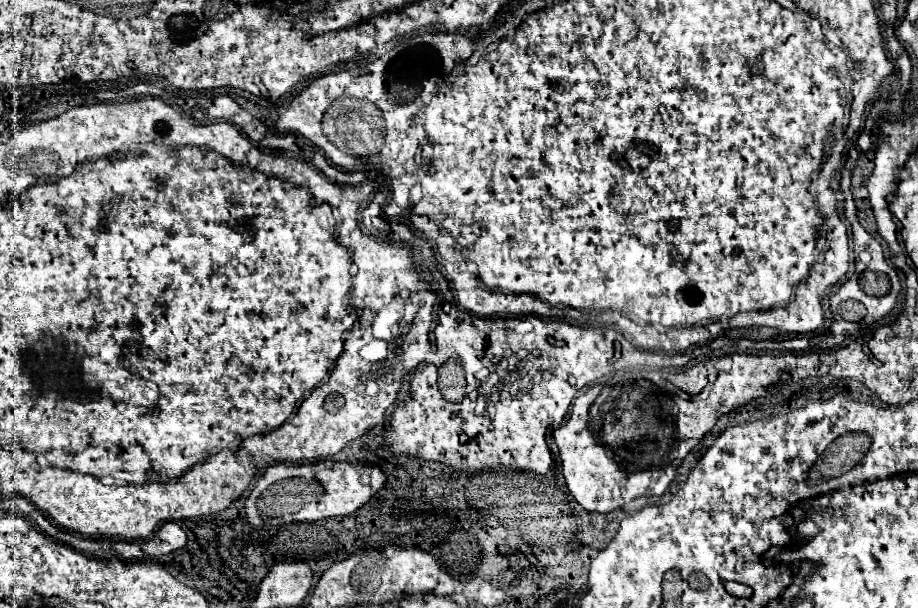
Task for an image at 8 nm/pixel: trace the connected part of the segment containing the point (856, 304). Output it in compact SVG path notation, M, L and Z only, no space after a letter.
M852 147L847 153L847 161L842 168L842 178L840 178L840 190L844 194L844 216L848 218L852 226L852 236L854 236L854 254L856 254L856 270L854 276L844 282L838 290L830 294L830 312L832 312L832 322L830 322L830 338L834 344L840 344L844 338L852 336L856 330L862 328L862 320L866 322L876 322L882 316L886 316L900 294L900 278L892 266L886 264L884 254L880 244L860 226L858 216L856 216L856 206L850 194L850 172L852 172L861 152Z

